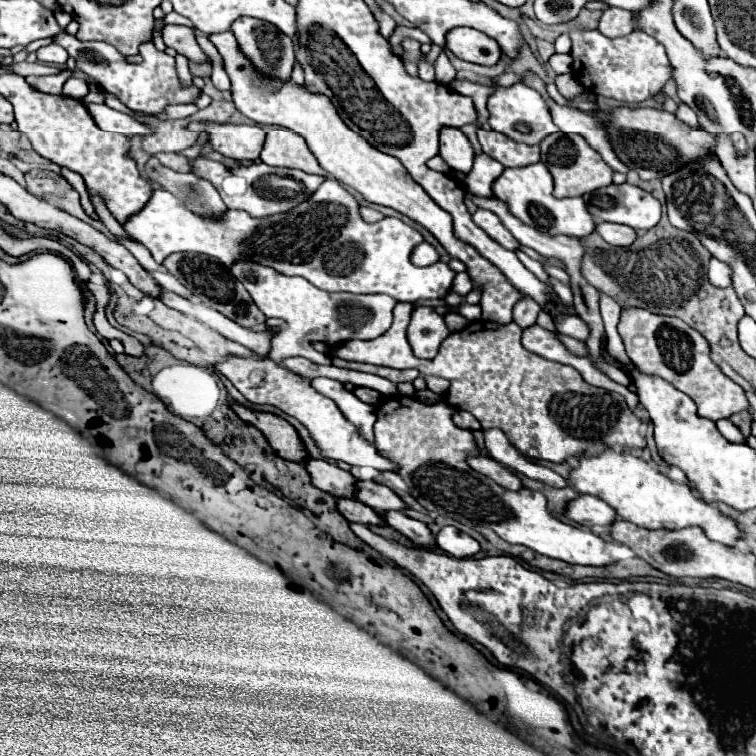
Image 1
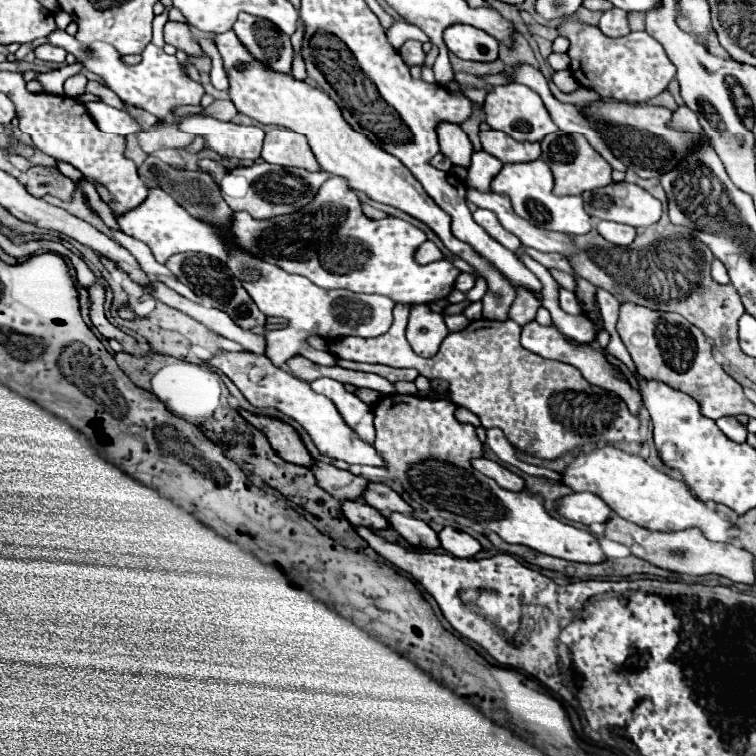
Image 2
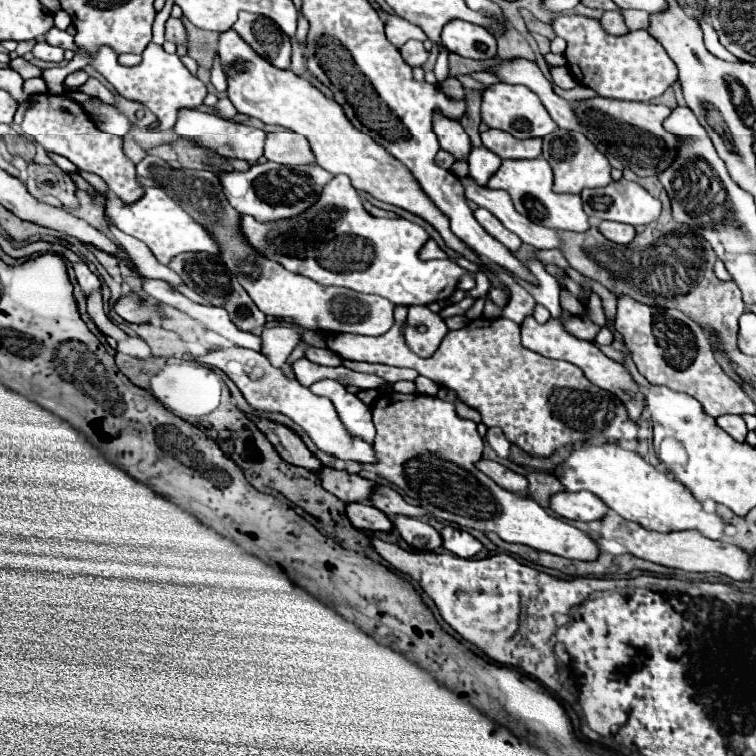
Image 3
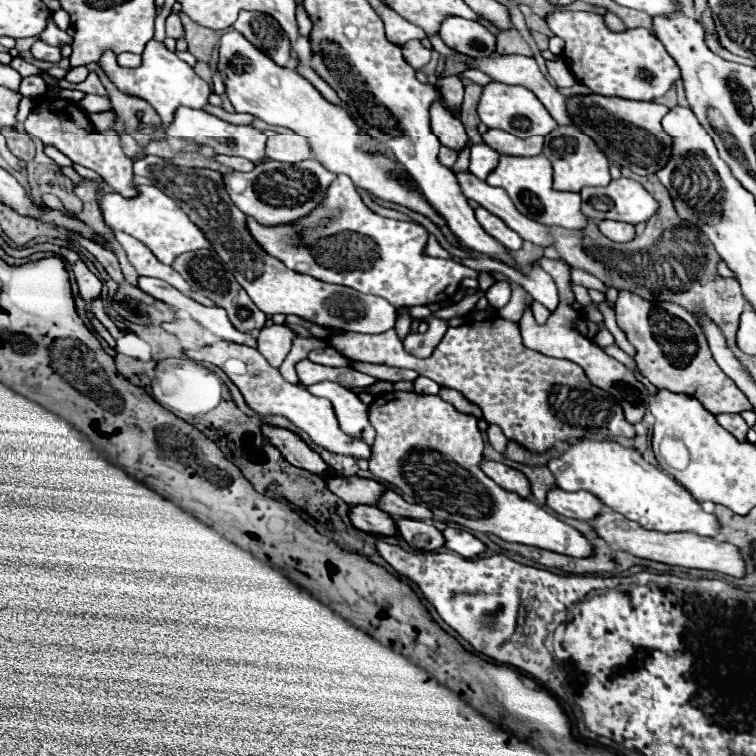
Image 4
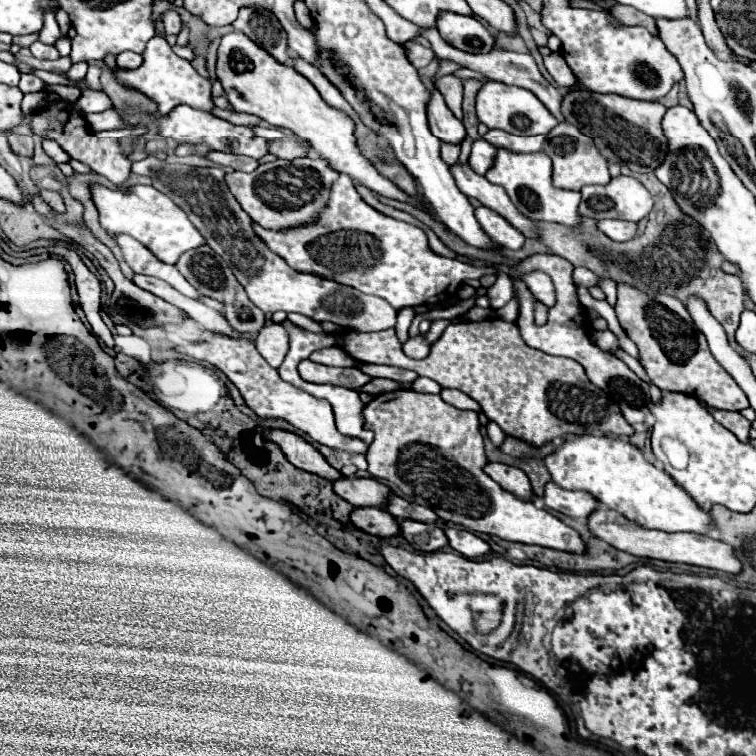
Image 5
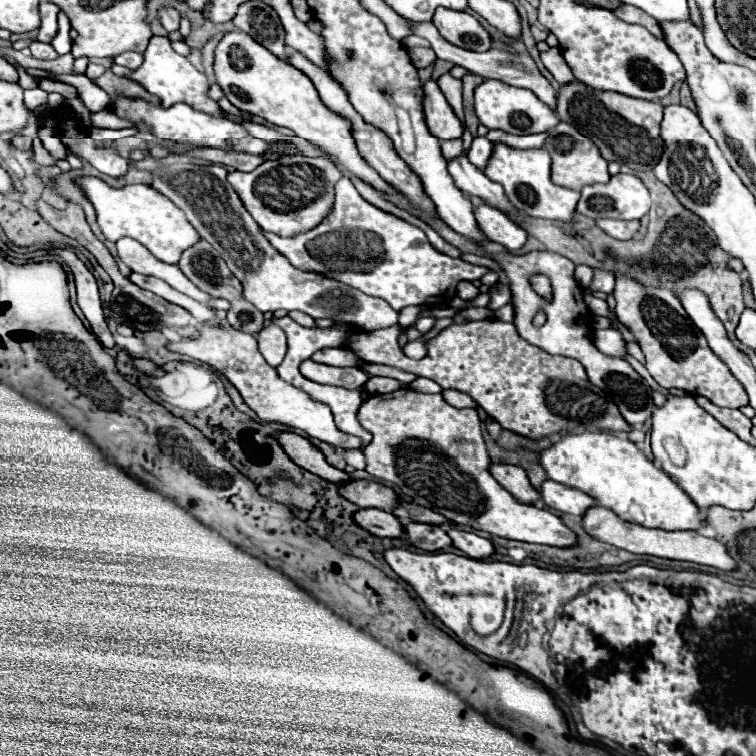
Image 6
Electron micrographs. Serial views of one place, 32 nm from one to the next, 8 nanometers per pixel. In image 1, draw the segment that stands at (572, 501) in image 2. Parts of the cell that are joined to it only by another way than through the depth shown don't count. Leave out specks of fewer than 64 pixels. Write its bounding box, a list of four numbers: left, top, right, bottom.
[564,494,616,528]

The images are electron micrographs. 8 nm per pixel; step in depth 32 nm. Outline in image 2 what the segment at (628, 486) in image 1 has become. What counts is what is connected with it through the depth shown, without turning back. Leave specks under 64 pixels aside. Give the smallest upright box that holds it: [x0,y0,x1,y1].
[560,444,732,542]

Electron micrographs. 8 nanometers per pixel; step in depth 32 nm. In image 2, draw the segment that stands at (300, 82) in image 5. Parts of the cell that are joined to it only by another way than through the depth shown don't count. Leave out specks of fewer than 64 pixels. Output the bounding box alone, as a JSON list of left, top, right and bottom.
[214,30,514,320]

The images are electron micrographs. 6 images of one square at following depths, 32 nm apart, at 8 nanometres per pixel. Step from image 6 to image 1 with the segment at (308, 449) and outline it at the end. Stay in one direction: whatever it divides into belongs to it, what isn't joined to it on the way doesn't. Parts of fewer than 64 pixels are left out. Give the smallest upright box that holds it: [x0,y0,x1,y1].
[232,404,308,464]

